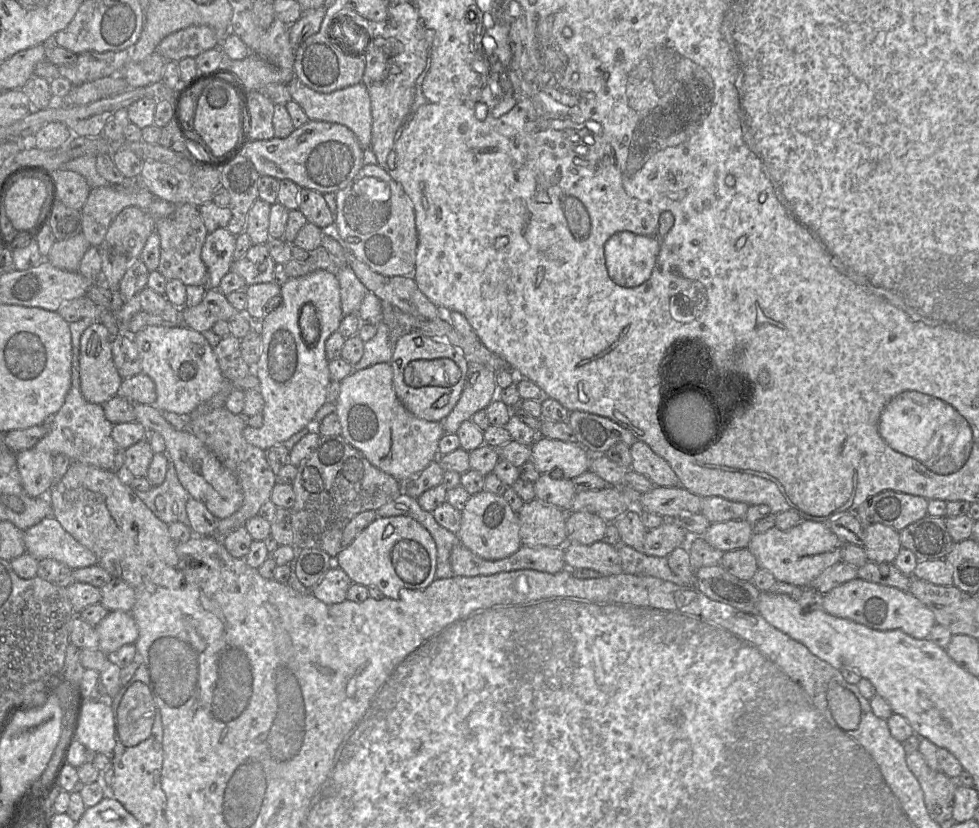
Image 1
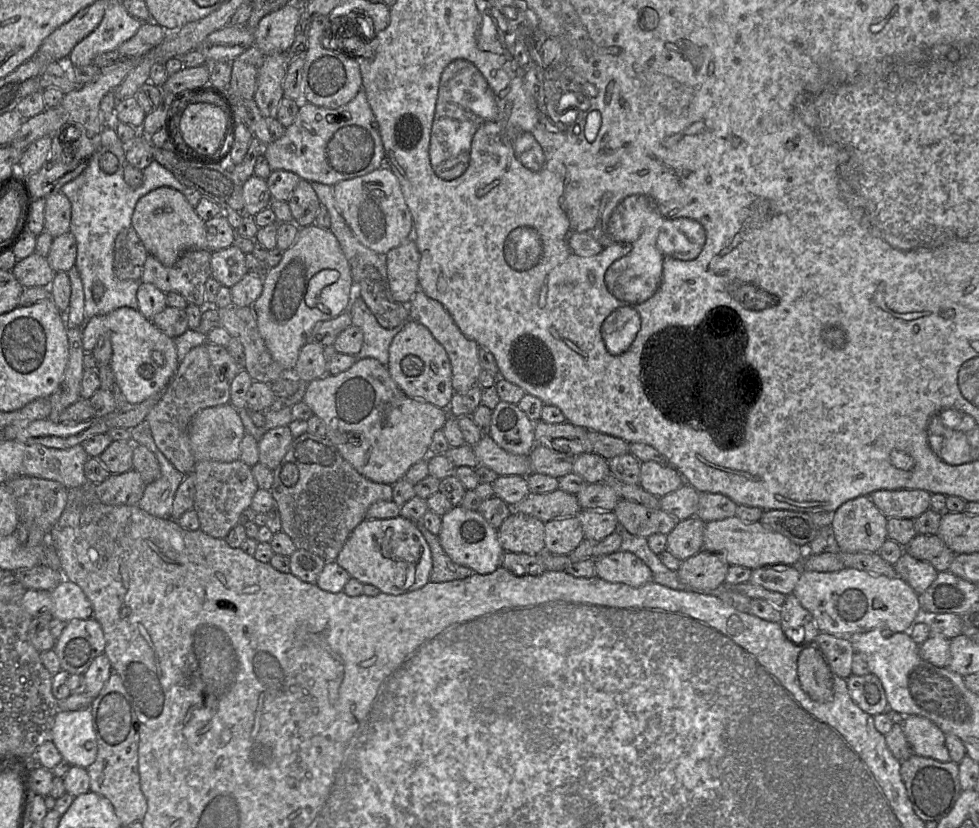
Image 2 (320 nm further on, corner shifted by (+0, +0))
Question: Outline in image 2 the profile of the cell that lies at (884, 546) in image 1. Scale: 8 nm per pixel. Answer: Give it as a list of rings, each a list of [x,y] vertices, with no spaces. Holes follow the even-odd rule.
[[[859,496],[843,503],[834,513],[831,528],[835,547],[848,553],[878,552],[888,539],[888,518],[877,508],[869,496]]]

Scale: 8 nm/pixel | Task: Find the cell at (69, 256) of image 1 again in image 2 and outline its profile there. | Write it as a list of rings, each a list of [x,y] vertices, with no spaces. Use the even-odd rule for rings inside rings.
[[[36,253],[17,261],[11,271],[24,288],[49,288],[56,275],[47,258]]]

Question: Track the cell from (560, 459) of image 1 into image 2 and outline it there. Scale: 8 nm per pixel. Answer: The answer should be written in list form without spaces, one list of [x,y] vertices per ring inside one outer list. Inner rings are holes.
[[[489,435],[482,436],[481,440],[472,447],[480,465],[490,468],[498,476],[528,476],[532,473],[529,455],[509,453],[499,447]]]

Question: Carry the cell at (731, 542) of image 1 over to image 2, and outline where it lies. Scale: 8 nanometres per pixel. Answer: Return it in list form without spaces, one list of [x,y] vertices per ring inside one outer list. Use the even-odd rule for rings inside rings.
[[[691,517],[677,522],[667,535],[667,551],[684,561],[703,549],[703,535],[706,522]]]

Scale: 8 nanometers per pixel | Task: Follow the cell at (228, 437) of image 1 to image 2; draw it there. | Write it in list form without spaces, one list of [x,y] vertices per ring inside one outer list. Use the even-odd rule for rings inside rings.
[[[241,460],[233,462],[199,461],[193,469],[196,511],[200,529],[214,538],[225,538],[239,524],[241,513],[251,508],[254,494],[259,489],[251,467]]]

